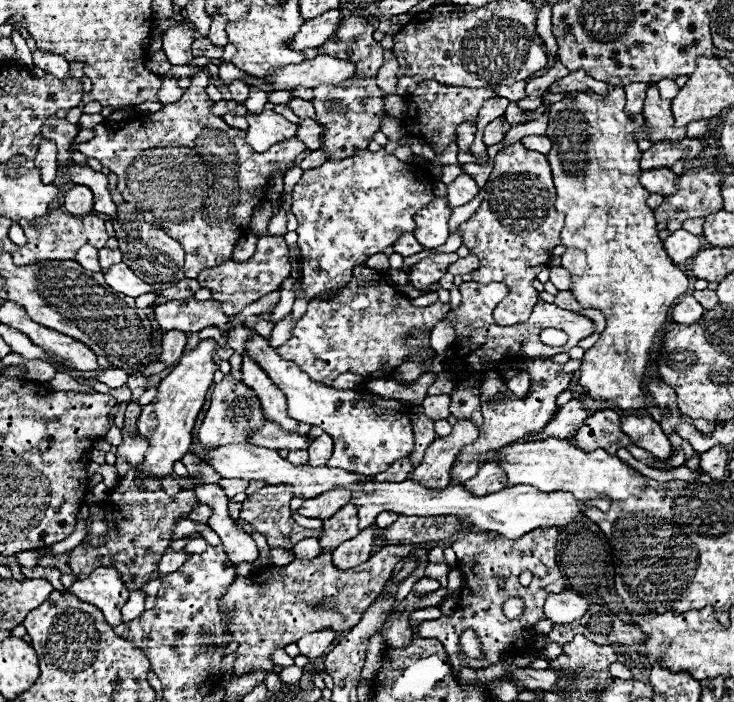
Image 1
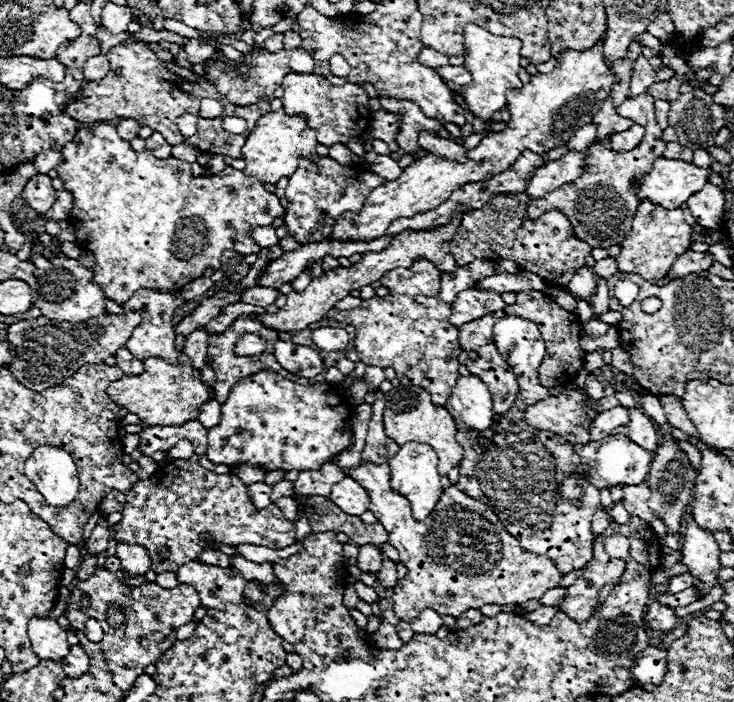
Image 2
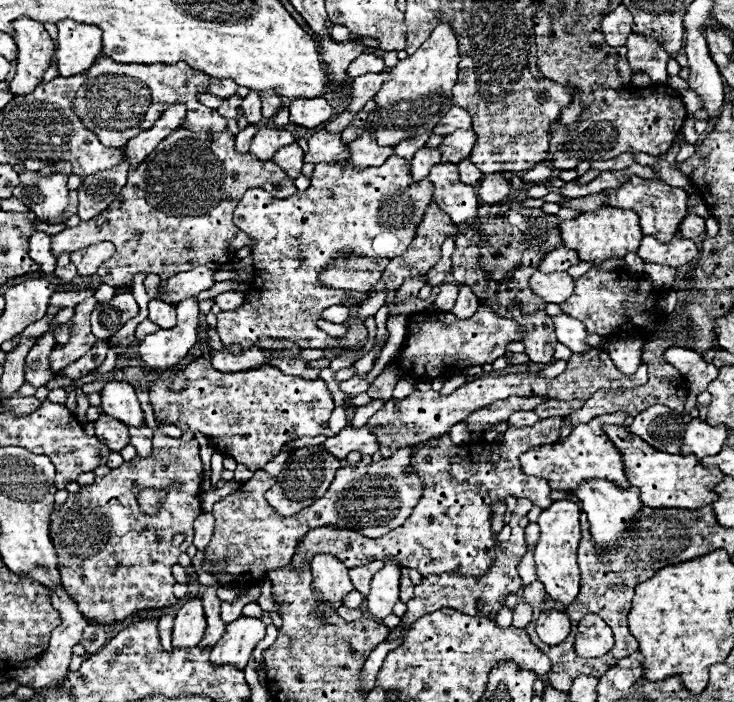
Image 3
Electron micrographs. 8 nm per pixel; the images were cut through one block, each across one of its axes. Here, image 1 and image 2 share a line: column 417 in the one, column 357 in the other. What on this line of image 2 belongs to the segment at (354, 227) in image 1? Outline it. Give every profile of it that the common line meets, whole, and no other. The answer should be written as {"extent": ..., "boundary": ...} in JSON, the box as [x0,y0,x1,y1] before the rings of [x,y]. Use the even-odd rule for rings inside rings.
{"extent":[284,156,388,244],"boundary":[[[316,156],[316,158],[300,158],[296,172],[290,176],[286,198],[288,208],[284,214],[284,222],[288,234],[298,240],[298,244],[320,242],[324,236],[332,234],[336,220],[344,212],[360,212],[364,200],[370,196],[374,188],[386,184],[388,180],[380,178],[374,172],[358,166],[342,166],[340,162],[332,160],[330,156]]]}

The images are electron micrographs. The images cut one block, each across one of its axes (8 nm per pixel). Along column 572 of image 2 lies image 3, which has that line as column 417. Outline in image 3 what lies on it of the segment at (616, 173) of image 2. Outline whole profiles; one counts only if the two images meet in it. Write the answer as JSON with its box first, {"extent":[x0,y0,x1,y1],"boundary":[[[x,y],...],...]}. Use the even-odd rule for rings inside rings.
{"extent":[216,156,434,350],"boundary":[[[392,156],[382,164],[380,168],[352,168],[350,164],[316,164],[314,174],[310,178],[310,188],[306,192],[296,192],[284,200],[274,198],[270,192],[262,188],[250,188],[240,204],[234,210],[234,224],[246,232],[256,244],[252,250],[254,258],[254,280],[248,288],[246,302],[238,310],[220,312],[216,330],[224,344],[240,344],[242,348],[250,348],[260,340],[260,336],[272,336],[272,338],[286,338],[300,348],[340,348],[340,350],[356,350],[364,346],[368,338],[368,330],[364,324],[354,322],[350,326],[350,332],[346,338],[336,340],[330,338],[326,332],[322,332],[316,326],[316,320],[320,320],[320,312],[324,308],[330,308],[334,304],[342,304],[346,298],[344,290],[330,290],[318,284],[318,274],[324,270],[326,264],[332,262],[336,254],[342,252],[354,252],[364,256],[376,256],[376,258],[388,258],[388,256],[402,256],[406,252],[408,244],[414,240],[418,224],[424,218],[426,208],[430,206],[434,198],[434,188],[428,178],[414,180],[410,174],[410,160],[402,160],[398,156]]]}

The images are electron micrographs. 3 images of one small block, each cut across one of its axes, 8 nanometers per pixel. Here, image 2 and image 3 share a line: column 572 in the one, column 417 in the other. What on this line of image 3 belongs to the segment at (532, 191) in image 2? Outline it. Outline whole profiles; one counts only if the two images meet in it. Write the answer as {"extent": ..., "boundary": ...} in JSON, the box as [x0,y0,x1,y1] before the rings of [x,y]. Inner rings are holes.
{"extent":[412,148,440,180],"boundary":[[[420,148],[412,158],[412,178],[424,180],[432,168],[432,164],[440,164],[440,150],[438,148]]]}

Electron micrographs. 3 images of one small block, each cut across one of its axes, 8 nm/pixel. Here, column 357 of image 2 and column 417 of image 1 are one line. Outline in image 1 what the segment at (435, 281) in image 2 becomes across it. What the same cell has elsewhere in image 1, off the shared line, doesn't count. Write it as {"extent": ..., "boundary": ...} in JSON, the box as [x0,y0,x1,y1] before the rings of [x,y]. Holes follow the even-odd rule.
{"extent":[276,266,452,386],"boundary":[[[356,266],[352,280],[336,296],[316,298],[308,304],[306,314],[296,322],[292,338],[276,352],[282,360],[296,362],[312,380],[328,386],[344,372],[384,378],[400,366],[406,356],[430,348],[430,330],[446,318],[450,310],[452,306],[440,300],[428,308],[416,308],[408,296],[386,284],[384,274],[368,266]],[[406,334],[412,334],[412,338],[404,340]]]}

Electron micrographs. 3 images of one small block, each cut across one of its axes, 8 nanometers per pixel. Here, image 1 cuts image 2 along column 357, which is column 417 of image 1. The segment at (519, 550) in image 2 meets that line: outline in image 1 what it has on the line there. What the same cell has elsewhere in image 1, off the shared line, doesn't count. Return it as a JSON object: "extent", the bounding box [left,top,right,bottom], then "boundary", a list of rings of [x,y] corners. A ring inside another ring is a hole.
{"extent":[412,420,478,488],"boundary":[[[470,420],[456,422],[448,436],[436,438],[428,446],[424,460],[414,470],[412,480],[422,482],[428,488],[444,488],[450,482],[450,476],[448,476],[450,466],[454,464],[462,448],[468,444],[474,444],[476,440],[478,440],[478,428]]]}

